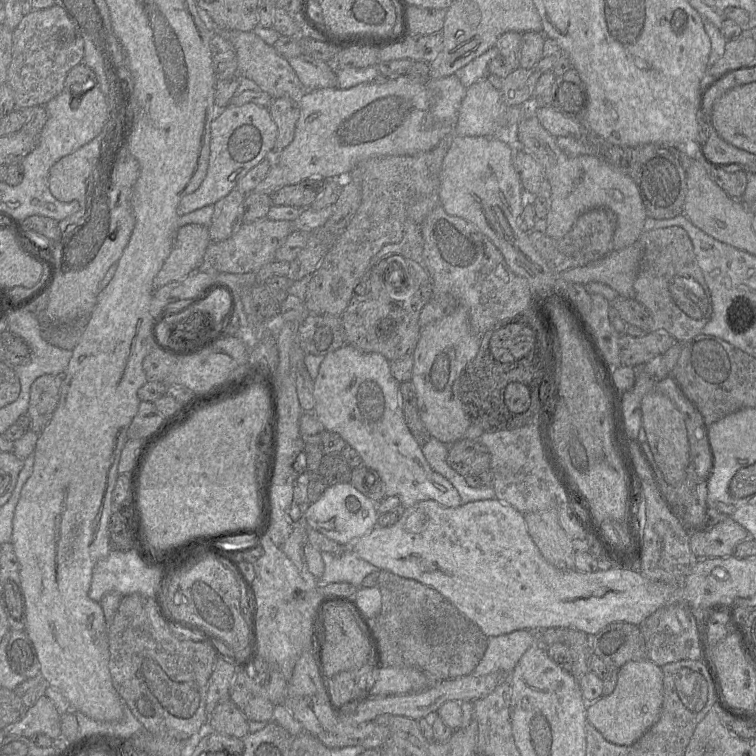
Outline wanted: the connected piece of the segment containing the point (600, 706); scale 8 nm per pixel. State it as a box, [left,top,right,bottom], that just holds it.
[587,661,663,746]

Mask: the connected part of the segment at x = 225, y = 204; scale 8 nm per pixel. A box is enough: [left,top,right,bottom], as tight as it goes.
[208,188,244,242]

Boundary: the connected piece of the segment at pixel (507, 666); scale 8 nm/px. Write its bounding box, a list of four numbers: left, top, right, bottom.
[473,630,538,676]

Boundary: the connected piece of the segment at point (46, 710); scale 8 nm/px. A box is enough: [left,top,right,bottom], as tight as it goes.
[4,696,61,739]

